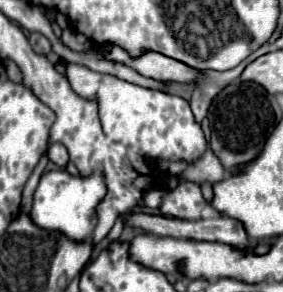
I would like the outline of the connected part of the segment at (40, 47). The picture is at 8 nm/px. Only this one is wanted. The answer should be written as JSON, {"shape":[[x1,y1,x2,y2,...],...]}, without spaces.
{"shape":[[37,32,29,34,29,44,31,44,31,48,35,50,35,54,47,56,47,54,51,52,51,44,49,44,49,40,47,40,43,34,37,34]]}

